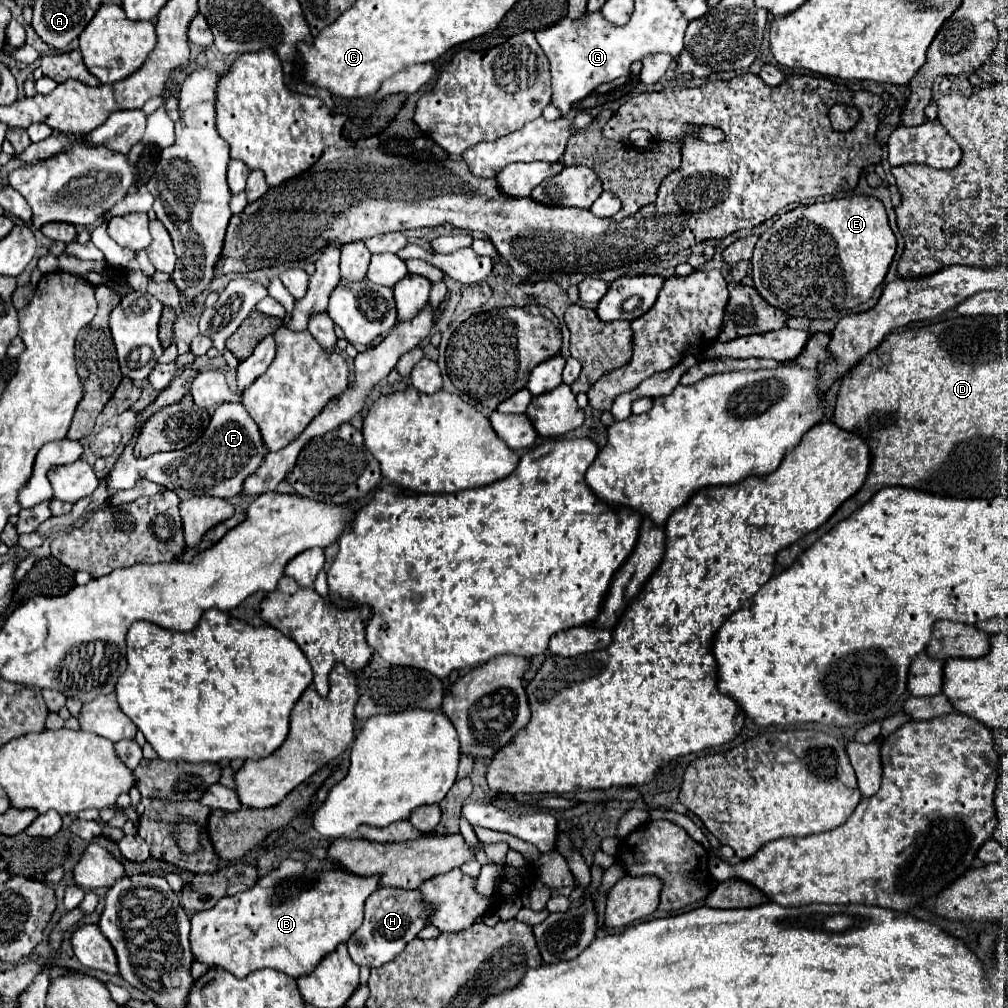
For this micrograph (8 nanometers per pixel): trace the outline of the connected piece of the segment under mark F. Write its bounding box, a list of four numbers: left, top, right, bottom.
[104,403,268,499]

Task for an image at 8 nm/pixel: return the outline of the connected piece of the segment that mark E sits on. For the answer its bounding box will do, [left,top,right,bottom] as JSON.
[752,195,896,319]

